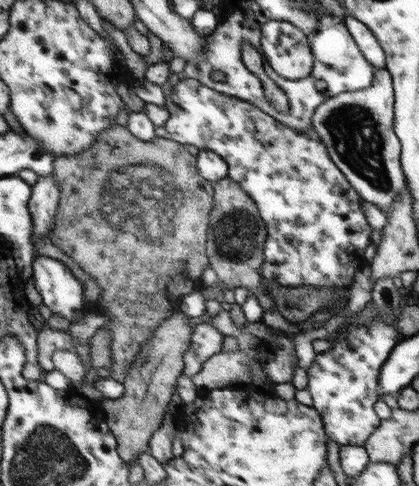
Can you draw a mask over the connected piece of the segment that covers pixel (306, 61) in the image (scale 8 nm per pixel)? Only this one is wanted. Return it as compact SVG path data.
M288 21L268 22L262 27L263 57L289 80L311 77L316 57L309 35Z

